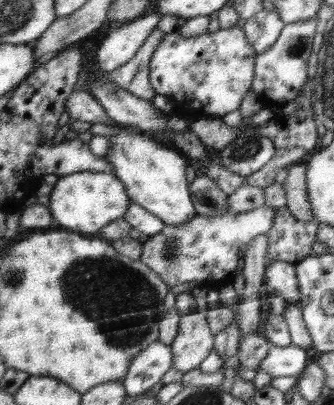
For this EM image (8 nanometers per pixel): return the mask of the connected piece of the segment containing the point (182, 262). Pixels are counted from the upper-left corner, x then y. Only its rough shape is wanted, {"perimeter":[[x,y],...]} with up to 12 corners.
{"perimeter":[[271,206],[197,216],[142,244],[175,287],[232,280],[240,246],[268,234]]}

